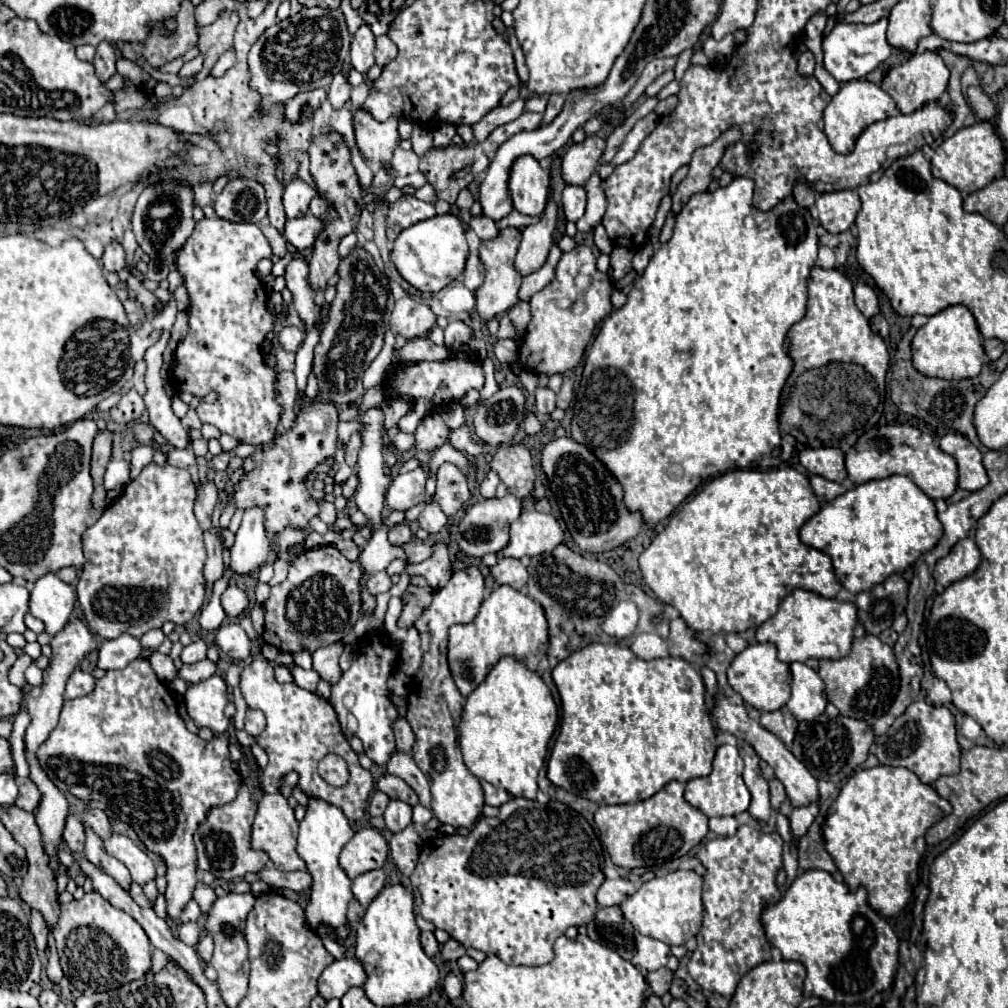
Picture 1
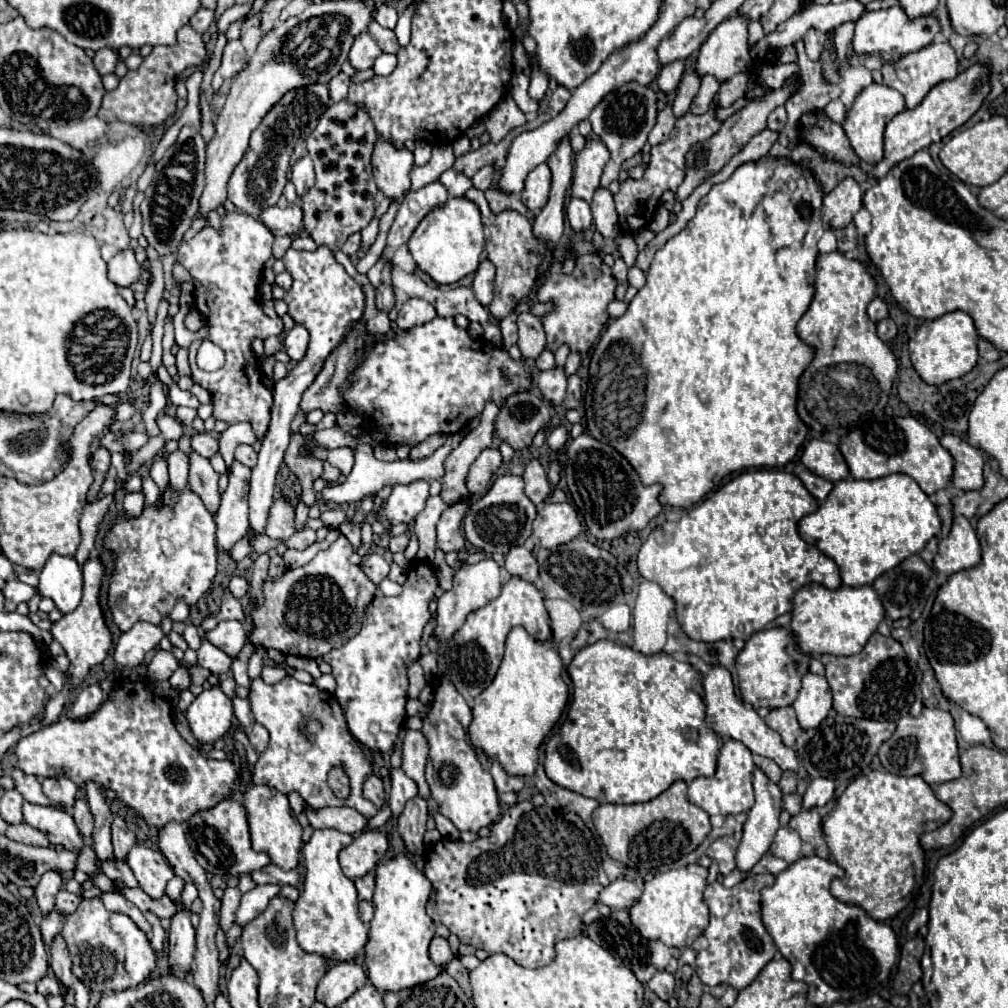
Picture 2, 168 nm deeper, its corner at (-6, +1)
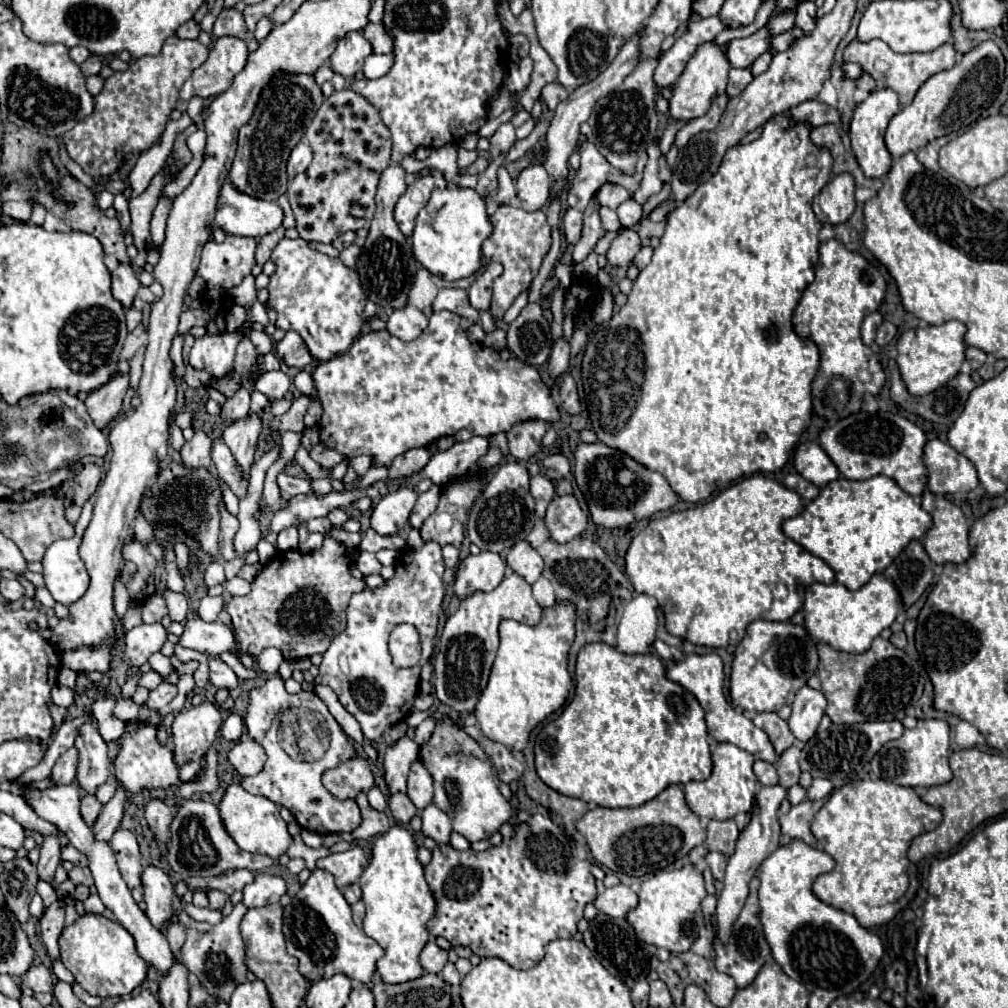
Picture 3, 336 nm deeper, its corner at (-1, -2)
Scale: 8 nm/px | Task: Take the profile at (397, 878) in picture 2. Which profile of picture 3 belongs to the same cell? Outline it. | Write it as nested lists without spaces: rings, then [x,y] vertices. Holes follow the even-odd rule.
[[[403,825],[389,827],[383,835],[377,837],[377,841],[371,847],[371,861],[365,867],[361,875],[361,891],[363,891],[363,903],[367,907],[367,915],[363,919],[363,931],[373,937],[381,947],[385,947],[385,955],[377,961],[377,973],[385,983],[405,983],[409,979],[417,979],[423,975],[423,969],[419,965],[419,953],[429,941],[429,933],[425,929],[425,923],[435,913],[435,899],[429,891],[427,881],[423,879],[423,865],[417,859],[417,845],[413,839],[413,833]]]

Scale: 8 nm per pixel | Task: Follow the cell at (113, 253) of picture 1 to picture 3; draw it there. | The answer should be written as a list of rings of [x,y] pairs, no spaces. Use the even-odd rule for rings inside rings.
[[[119,265],[113,273],[113,297],[127,309],[133,305],[133,299],[139,289],[139,279],[131,265]]]

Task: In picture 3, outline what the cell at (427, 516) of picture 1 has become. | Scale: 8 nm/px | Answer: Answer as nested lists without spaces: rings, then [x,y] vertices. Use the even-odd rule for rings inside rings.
[[[431,485],[429,491],[425,493],[419,493],[417,497],[417,503],[411,511],[411,517],[409,517],[409,523],[411,527],[421,527],[421,523],[437,509],[437,499],[439,499],[439,493],[441,493],[441,487],[439,485]]]

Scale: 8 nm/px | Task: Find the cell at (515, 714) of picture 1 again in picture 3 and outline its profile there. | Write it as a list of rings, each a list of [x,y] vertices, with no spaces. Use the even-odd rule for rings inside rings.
[[[555,601],[553,607],[543,609],[541,623],[535,627],[503,619],[499,623],[499,635],[501,645],[489,683],[475,707],[475,717],[485,737],[513,751],[523,751],[531,729],[549,713],[557,711],[569,697],[573,681],[567,671],[567,655],[575,639],[575,605],[571,601]]]

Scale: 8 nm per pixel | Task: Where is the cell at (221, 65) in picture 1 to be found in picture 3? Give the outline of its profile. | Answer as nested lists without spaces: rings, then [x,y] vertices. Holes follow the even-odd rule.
[[[219,37],[213,43],[207,61],[197,67],[181,87],[181,101],[189,101],[191,97],[209,99],[219,95],[229,87],[241,67],[245,67],[245,59],[247,45],[243,39]]]

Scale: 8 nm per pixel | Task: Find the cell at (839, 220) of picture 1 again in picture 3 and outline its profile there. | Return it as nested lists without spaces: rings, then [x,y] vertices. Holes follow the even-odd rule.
[[[851,173],[835,175],[813,199],[813,211],[821,223],[845,223],[855,211],[855,181]]]

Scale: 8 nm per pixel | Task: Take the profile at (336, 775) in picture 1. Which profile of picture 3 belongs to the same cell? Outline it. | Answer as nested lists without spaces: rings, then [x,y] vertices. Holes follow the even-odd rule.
[[[355,755],[349,761],[323,773],[323,785],[337,799],[355,799],[359,791],[369,791],[375,785],[367,759]]]

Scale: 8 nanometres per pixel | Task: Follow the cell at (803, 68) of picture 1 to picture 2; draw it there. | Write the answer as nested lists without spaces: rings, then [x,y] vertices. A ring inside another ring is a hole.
[[[808,32],[806,34],[806,40],[804,40],[804,46],[806,46],[806,54],[810,60],[818,60],[822,50],[824,50],[824,44],[826,44],[828,36],[822,36],[822,32]]]

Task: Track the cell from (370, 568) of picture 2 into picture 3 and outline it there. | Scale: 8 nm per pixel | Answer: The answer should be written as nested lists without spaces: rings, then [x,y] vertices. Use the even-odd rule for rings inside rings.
[[[361,553],[359,559],[355,561],[355,565],[363,575],[373,575],[373,573],[381,571],[381,563],[377,561],[377,557],[373,553]]]

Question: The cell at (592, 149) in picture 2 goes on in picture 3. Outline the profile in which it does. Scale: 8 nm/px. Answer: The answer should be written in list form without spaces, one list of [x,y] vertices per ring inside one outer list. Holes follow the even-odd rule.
[[[583,141],[579,145],[579,155],[581,155],[581,169],[577,171],[573,183],[569,185],[569,195],[567,203],[569,207],[577,211],[585,211],[589,201],[595,197],[599,187],[603,183],[617,183],[629,189],[631,193],[637,191],[643,175],[643,167],[647,163],[647,157],[639,161],[637,173],[633,177],[625,177],[625,174],[619,172],[614,167],[609,167],[609,161],[597,151],[597,147],[591,141]]]

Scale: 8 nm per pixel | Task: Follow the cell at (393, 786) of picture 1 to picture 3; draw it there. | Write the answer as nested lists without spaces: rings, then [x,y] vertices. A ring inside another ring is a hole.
[[[397,793],[391,795],[388,805],[391,813],[393,813],[393,817],[395,817],[395,821],[401,823],[401,825],[405,825],[405,827],[409,825],[411,817],[417,815],[417,807],[413,805],[407,794]]]

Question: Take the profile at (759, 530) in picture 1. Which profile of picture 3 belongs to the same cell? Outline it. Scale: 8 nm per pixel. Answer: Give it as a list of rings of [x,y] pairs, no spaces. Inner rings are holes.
[[[751,475],[751,477],[727,487],[725,491],[721,491],[713,501],[707,501],[703,505],[697,505],[697,507],[691,507],[691,509],[685,509],[685,511],[675,511],[675,513],[671,513],[667,517],[649,521],[649,525],[631,541],[631,547],[625,553],[625,573],[629,575],[629,579],[631,579],[637,593],[647,593],[647,595],[657,599],[657,603],[659,603],[659,607],[661,607],[661,611],[665,615],[665,629],[671,635],[687,639],[687,641],[691,641],[695,645],[705,645],[705,647],[713,647],[713,649],[737,645],[743,639],[745,627],[751,621],[755,621],[755,619],[789,621],[789,617],[793,617],[803,607],[803,595],[805,595],[805,589],[811,583],[831,583],[835,579],[831,567],[823,559],[815,557],[813,553],[805,551],[795,541],[791,541],[789,537],[783,535],[783,531],[781,531],[783,521],[787,521],[791,517],[797,517],[801,511],[803,511],[803,503],[801,503],[801,497],[795,491],[789,491],[787,487],[783,487],[781,483],[777,483],[777,481],[773,481],[773,479],[765,477],[765,475]],[[747,531],[755,533],[755,537],[751,541],[745,539]]]

